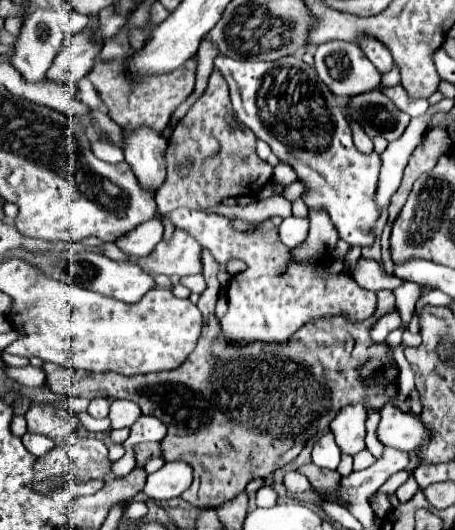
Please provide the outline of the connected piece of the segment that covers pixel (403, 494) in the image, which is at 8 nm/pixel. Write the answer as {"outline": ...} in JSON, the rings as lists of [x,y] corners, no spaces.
{"outline":[[[411,476],[403,486],[399,486],[399,488],[397,488],[397,492],[395,492],[395,494],[397,494],[399,502],[407,502],[409,498],[413,498],[413,496],[415,496],[415,492],[417,492],[417,490],[419,490],[419,484],[417,484],[417,482],[415,482],[415,478]]]}

